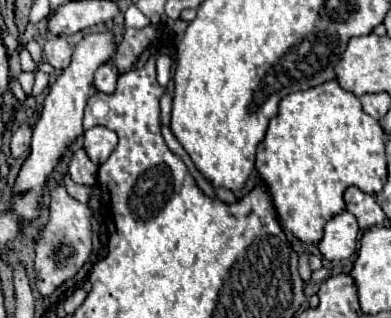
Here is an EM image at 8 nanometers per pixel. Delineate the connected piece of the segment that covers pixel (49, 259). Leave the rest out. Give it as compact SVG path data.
M58 186L50 192L50 220L40 234L40 242L36 248L36 286L42 294L52 294L62 282L70 280L88 260L92 252L92 224L90 224L90 208L74 200L64 186Z

